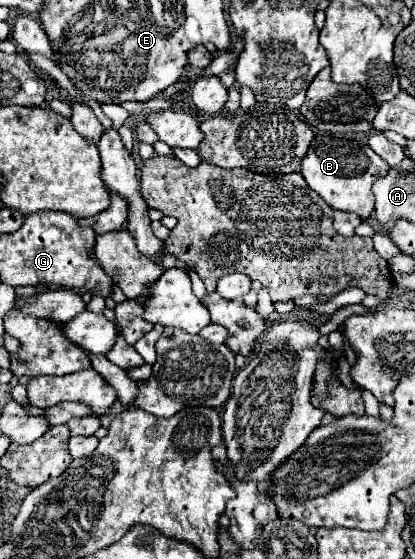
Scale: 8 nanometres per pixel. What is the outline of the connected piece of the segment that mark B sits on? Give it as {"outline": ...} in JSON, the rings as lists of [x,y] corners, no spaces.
{"outline":[[[318,133],[302,159],[300,173],[306,179],[308,187],[316,191],[332,209],[352,211],[362,219],[370,217],[374,211],[372,183],[388,173],[388,163],[376,155],[368,145],[360,145],[350,139],[338,139],[328,133]]]}

